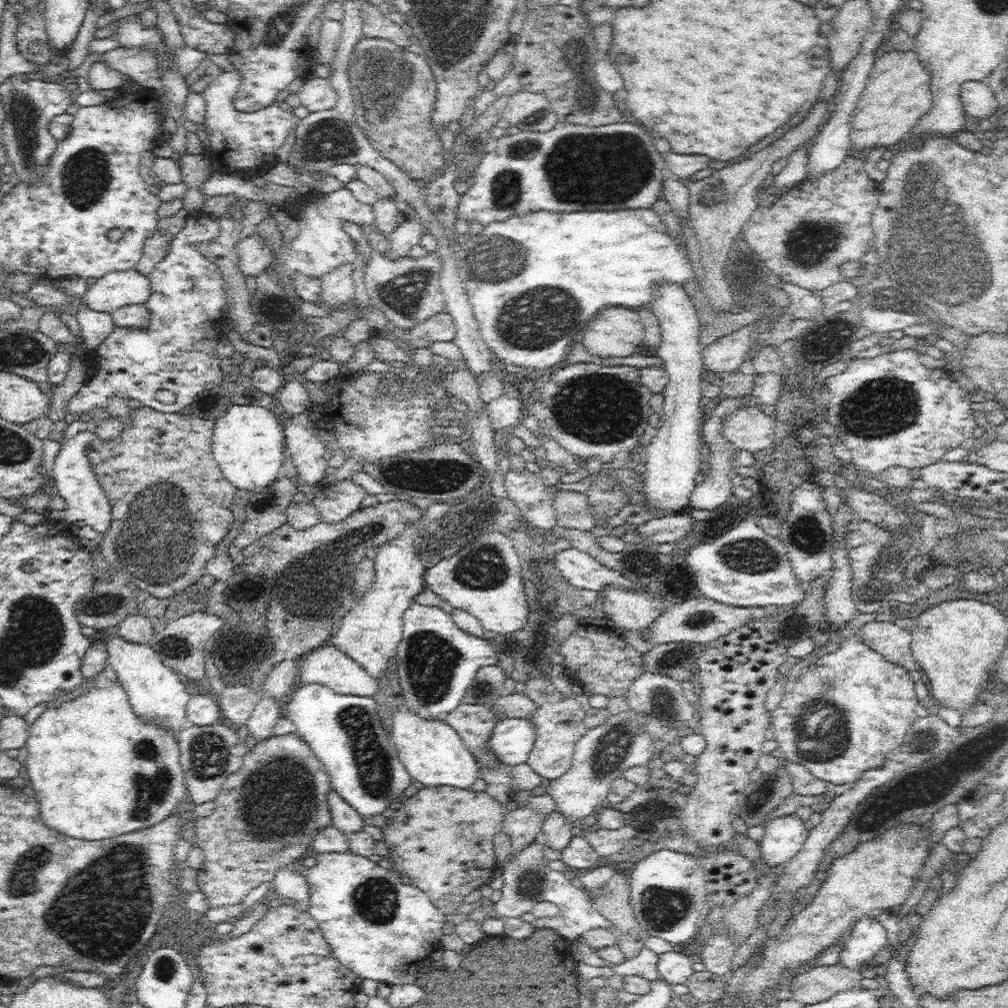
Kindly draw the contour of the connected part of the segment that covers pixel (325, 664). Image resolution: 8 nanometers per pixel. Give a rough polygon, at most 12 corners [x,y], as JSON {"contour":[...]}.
{"contour":[[330,642],[306,653],[303,684],[372,696],[378,679]]}

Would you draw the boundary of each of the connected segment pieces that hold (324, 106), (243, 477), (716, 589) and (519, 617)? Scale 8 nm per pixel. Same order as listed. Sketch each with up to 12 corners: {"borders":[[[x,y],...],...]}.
{"borders":[[[314,78],[299,89],[301,105],[311,115],[337,104],[326,78]],[[234,404],[213,457],[237,489],[260,490],[285,460],[276,409]],[[748,515],[685,558],[704,597],[804,600],[786,546]],[[486,532],[428,567],[427,588],[512,634],[528,621],[511,537]]]}

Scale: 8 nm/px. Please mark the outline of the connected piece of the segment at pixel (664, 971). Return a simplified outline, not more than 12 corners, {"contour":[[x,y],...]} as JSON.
{"contour":[[674,950],[659,954],[656,968],[668,984],[684,984],[695,959]]}

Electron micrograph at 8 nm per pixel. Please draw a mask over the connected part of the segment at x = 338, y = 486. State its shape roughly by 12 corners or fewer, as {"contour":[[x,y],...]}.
{"contour":[[347,478],[325,481],[309,499],[323,522],[339,524],[368,494]]}

